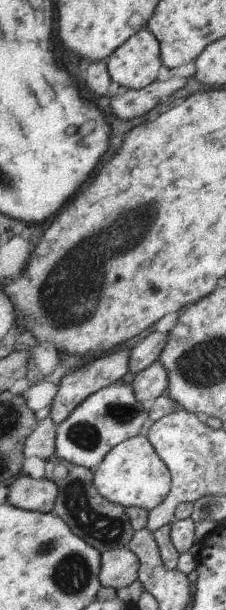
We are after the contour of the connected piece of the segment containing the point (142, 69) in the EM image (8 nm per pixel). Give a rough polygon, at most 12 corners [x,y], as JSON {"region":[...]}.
{"region":[[136,32],[108,58],[118,89],[157,81],[159,42]]}

